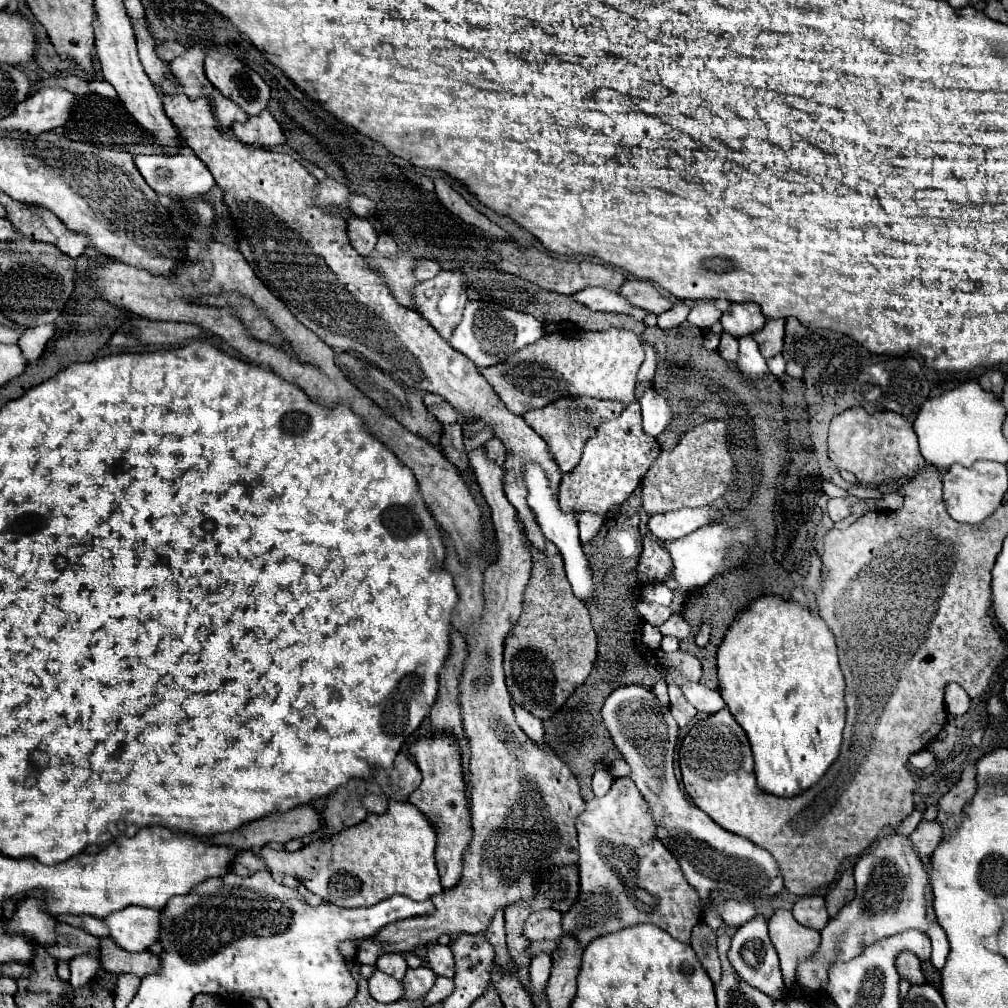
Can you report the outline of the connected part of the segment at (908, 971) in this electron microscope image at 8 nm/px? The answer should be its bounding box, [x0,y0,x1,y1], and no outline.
[896,952,924,984]

